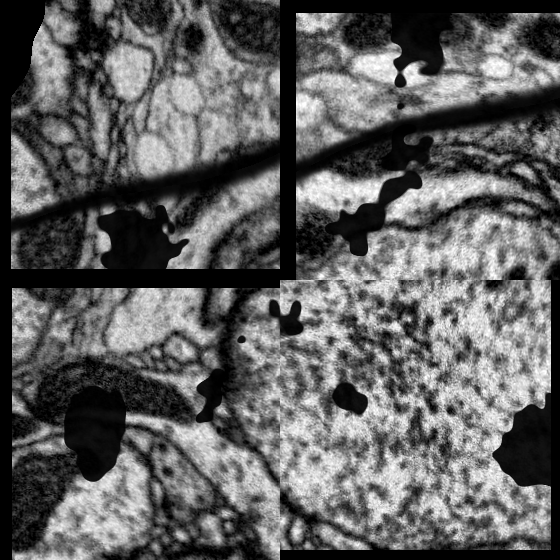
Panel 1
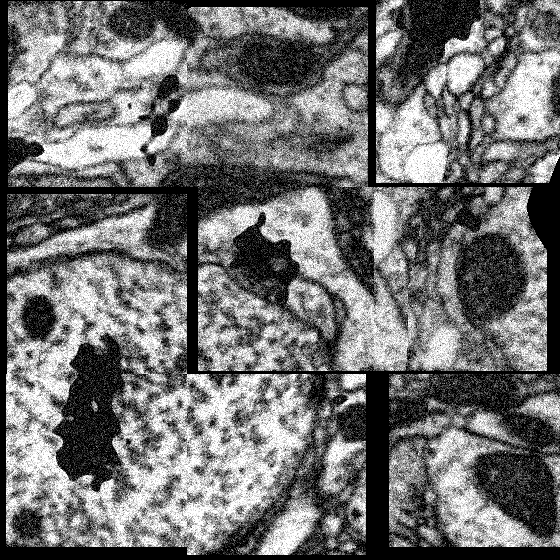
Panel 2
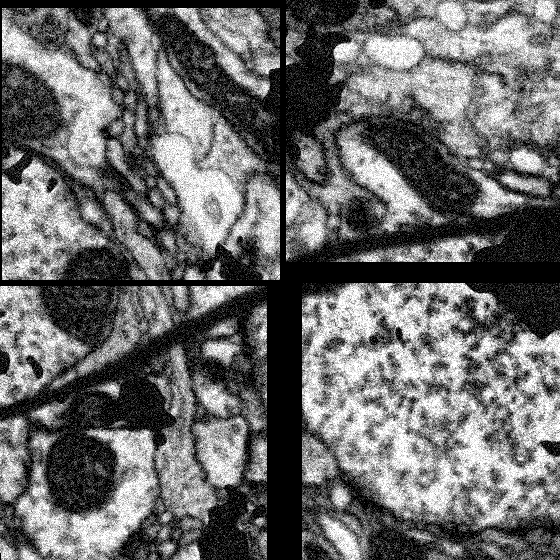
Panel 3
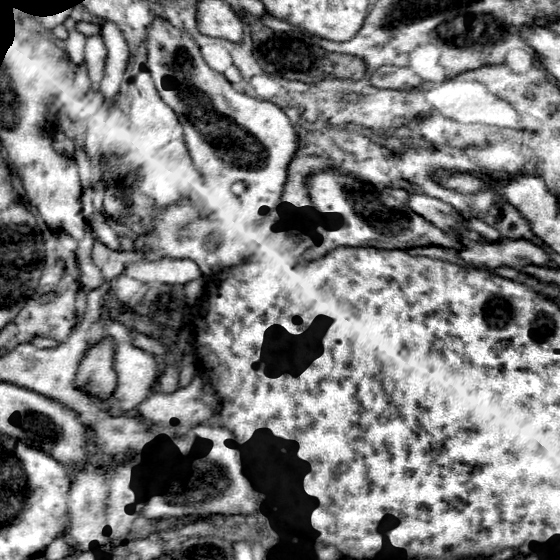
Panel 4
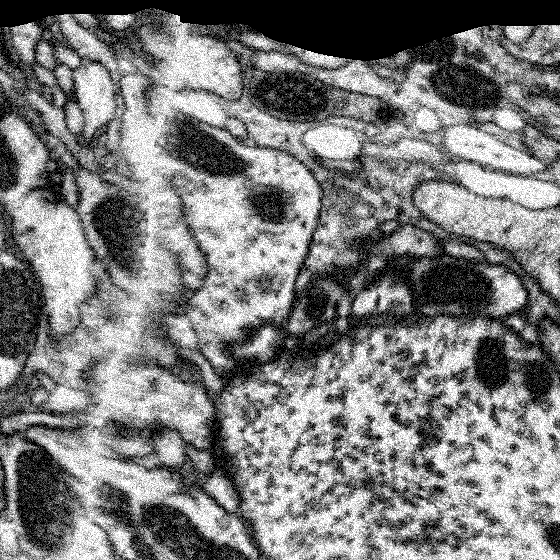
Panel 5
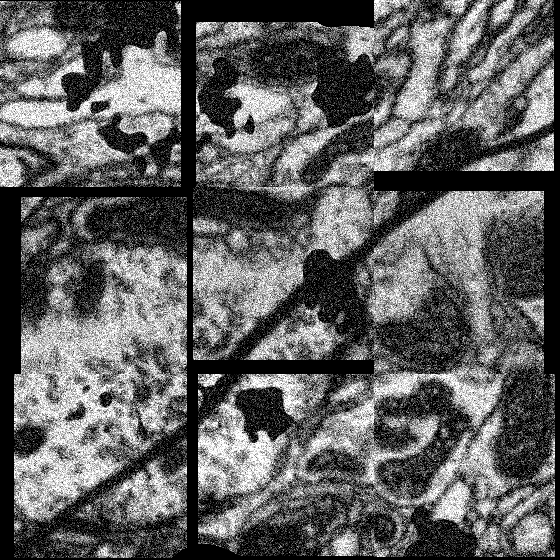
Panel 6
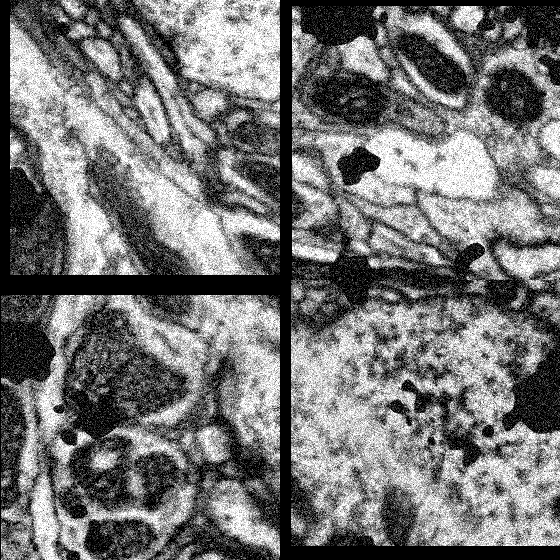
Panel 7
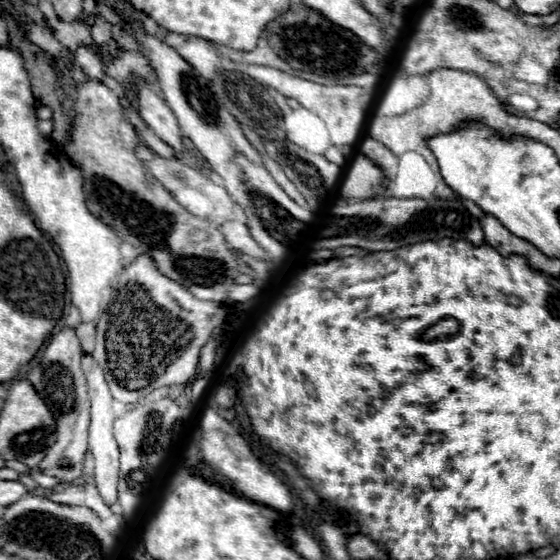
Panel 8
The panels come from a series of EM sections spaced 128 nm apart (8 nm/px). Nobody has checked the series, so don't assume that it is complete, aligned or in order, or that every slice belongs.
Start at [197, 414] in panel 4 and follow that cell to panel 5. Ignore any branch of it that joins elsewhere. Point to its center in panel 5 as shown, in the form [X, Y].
[221, 488]

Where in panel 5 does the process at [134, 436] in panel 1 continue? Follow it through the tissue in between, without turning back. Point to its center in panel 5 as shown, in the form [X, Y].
[148, 396]

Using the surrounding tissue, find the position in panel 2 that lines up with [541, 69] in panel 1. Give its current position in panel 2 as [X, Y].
[58, 50]

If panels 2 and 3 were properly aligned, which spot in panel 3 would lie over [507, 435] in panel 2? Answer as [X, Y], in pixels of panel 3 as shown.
[82, 425]

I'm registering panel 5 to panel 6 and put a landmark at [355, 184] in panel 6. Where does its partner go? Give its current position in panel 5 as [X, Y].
[231, 219]

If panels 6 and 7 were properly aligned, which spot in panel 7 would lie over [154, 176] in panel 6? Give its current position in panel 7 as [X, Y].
[433, 259]

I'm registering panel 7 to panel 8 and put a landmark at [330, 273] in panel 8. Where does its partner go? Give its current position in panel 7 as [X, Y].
[366, 321]

